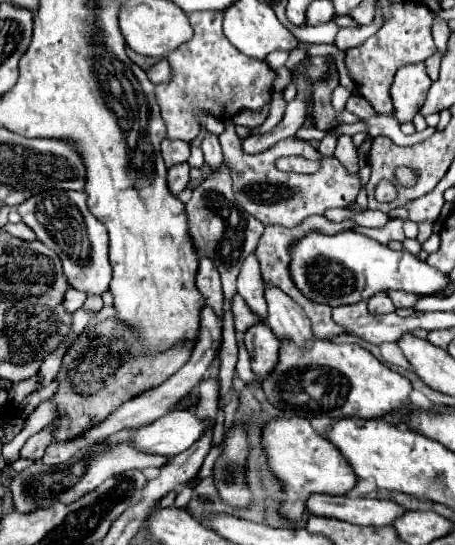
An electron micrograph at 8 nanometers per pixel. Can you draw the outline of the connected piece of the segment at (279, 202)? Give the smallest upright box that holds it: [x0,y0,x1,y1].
[219,119,361,229]

